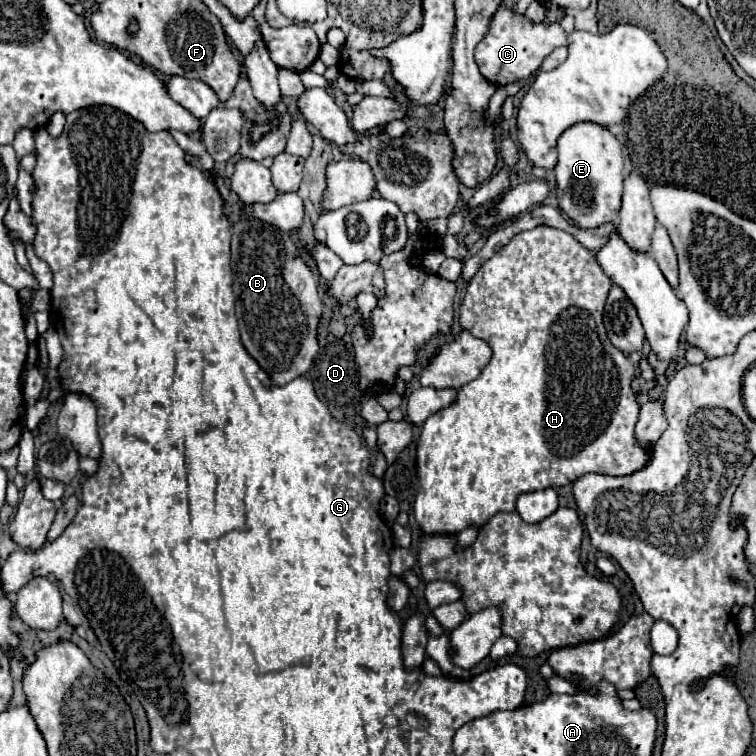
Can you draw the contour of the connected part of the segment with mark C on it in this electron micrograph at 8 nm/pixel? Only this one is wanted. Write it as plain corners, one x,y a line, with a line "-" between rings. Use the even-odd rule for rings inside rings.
500,6
492,16
490,30
474,50
474,60
480,74
500,86
518,78
530,78
538,72
542,60
556,48
566,46
566,34
560,24
532,24
526,16
516,16
512,10

